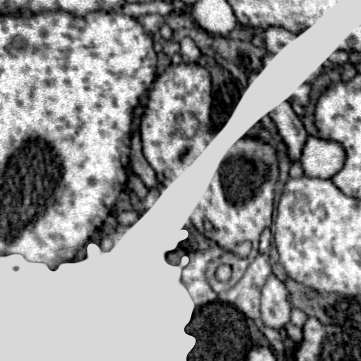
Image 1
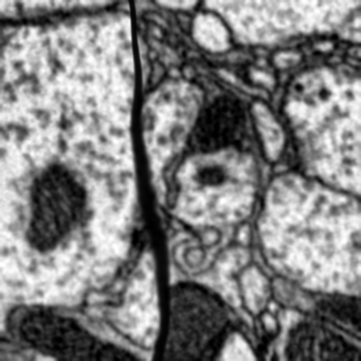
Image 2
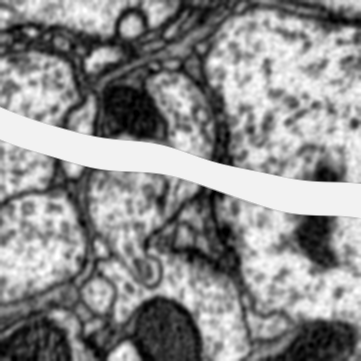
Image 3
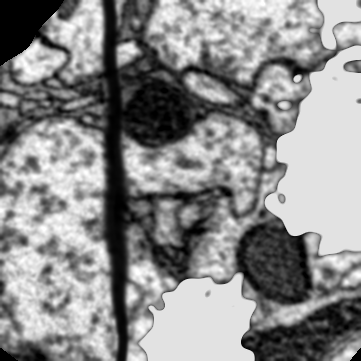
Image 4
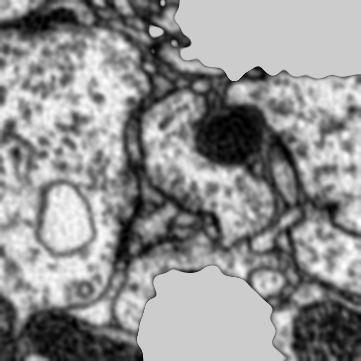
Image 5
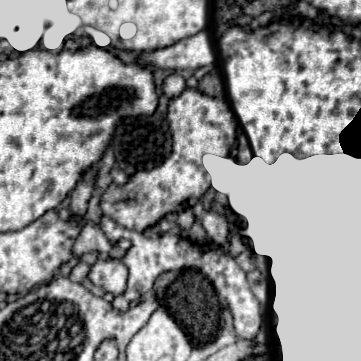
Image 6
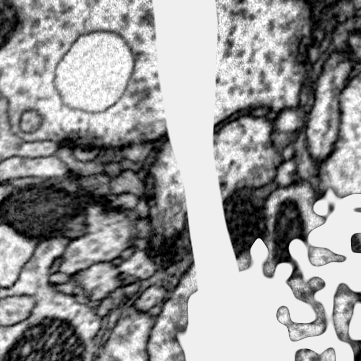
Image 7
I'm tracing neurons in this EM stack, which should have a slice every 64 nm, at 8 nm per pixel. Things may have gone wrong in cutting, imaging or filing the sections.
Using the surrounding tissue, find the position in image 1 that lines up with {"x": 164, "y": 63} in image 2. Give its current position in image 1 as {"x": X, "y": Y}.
{"x": 168, "y": 54}

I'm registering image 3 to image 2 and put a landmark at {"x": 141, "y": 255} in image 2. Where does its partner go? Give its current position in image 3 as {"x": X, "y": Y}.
{"x": 234, "y": 276}

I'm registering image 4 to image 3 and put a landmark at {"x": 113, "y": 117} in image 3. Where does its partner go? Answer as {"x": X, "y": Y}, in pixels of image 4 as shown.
{"x": 176, "y": 101}

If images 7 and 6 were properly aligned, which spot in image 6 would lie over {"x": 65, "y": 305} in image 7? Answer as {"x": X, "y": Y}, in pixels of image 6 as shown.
{"x": 94, "y": 302}

